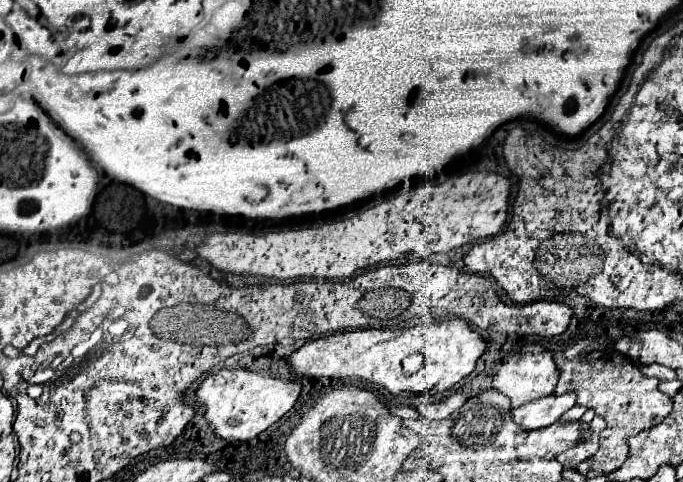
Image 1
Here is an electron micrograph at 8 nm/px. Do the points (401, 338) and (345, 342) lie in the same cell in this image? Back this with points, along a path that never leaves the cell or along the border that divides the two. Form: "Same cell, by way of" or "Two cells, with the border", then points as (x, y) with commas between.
Same cell, by way of (351, 362), (341, 346)

